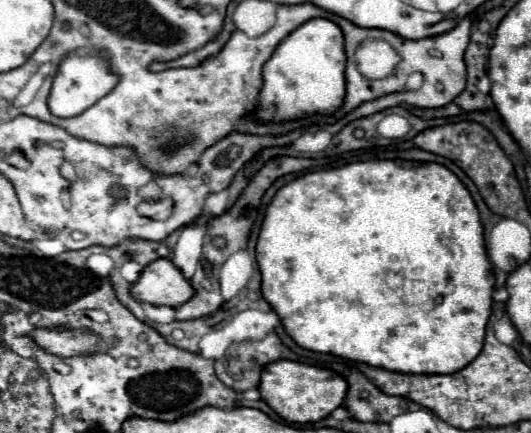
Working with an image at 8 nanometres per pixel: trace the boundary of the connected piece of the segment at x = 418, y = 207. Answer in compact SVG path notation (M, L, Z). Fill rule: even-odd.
M371 160L355 162L335 170L309 172L277 190L267 206L261 234L257 240L257 264L261 270L263 298L273 306L281 318L287 334L301 346L313 352L335 354L353 362L365 362L393 372L405 374L449 374L459 372L481 354L487 320L491 316L495 274L487 258L483 226L479 212L461 180L441 164L435 162L403 162L403 160Z

